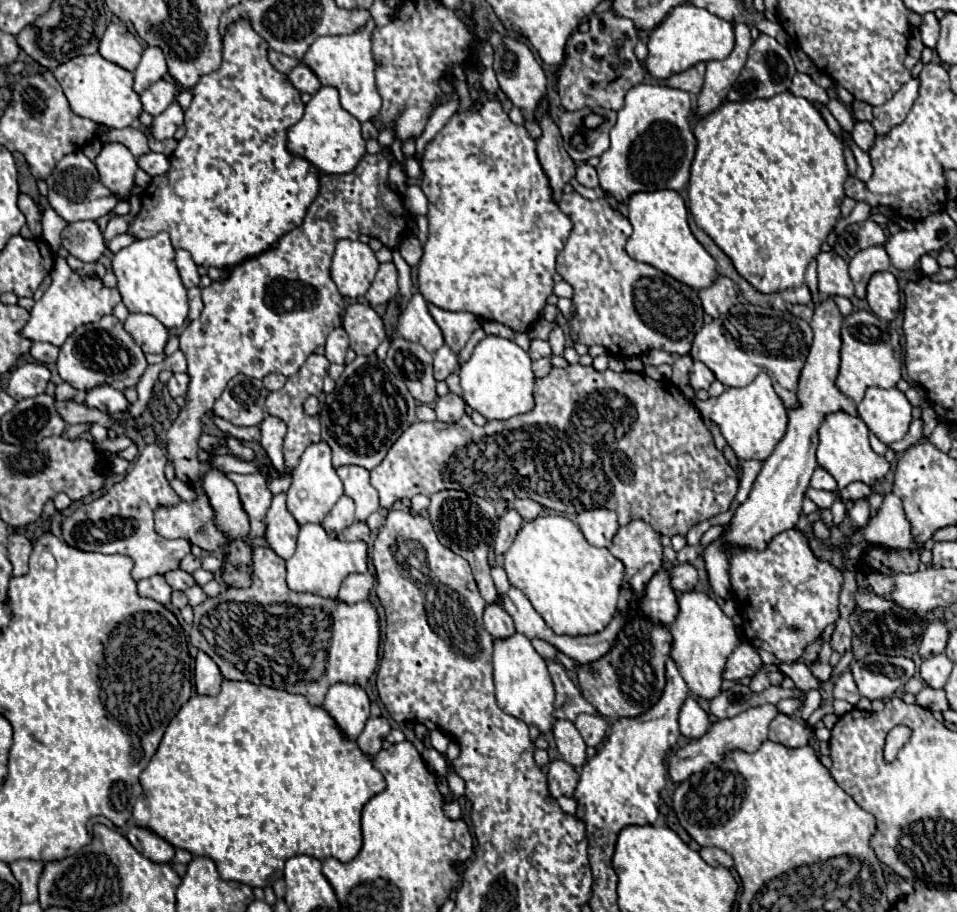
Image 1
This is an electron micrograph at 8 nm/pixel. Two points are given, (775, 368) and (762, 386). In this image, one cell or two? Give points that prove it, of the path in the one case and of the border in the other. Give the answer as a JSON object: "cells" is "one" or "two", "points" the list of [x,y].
{"cells":"two","points":[[725,387],[748,386],[760,372],[765,372],[772,379],[776,394],[780,396],[788,409]]}

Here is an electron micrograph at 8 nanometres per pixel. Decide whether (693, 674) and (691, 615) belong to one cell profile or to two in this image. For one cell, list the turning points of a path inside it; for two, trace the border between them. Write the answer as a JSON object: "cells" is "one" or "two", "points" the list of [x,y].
{"cells":"one","points":[[688,668]]}

